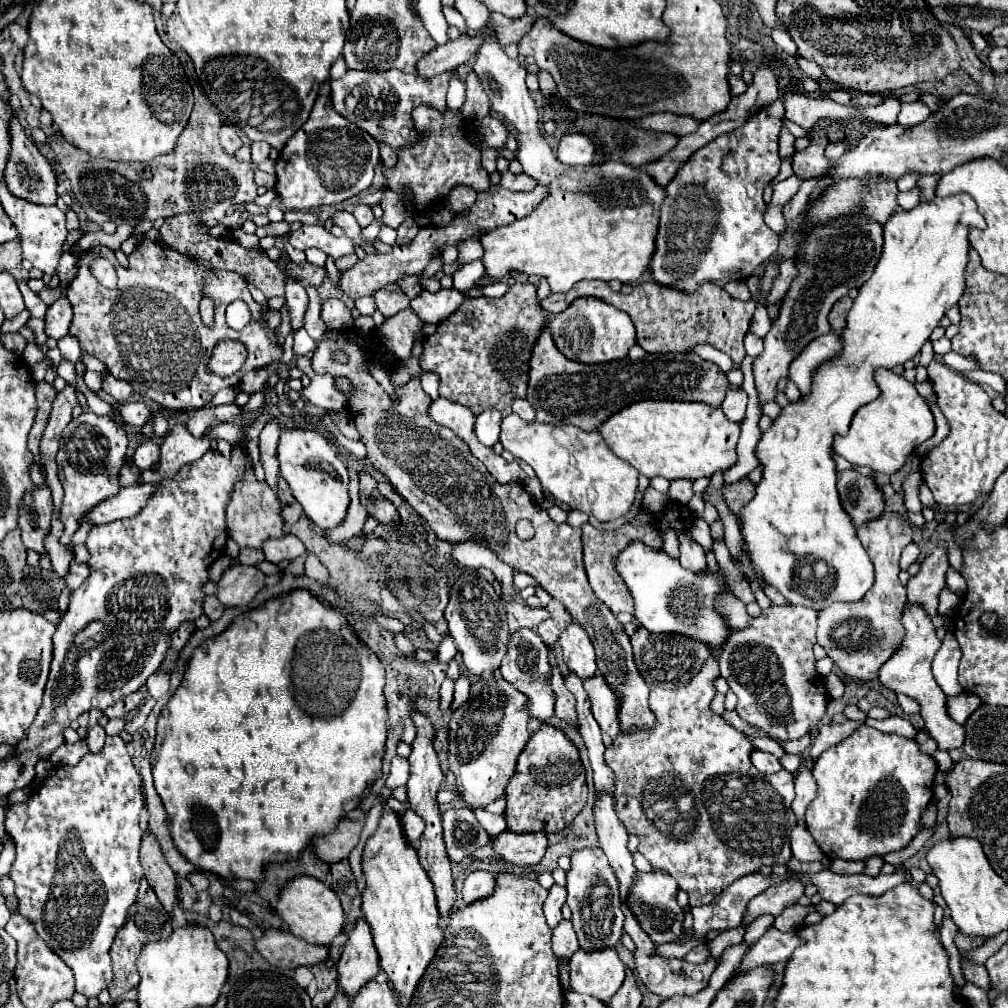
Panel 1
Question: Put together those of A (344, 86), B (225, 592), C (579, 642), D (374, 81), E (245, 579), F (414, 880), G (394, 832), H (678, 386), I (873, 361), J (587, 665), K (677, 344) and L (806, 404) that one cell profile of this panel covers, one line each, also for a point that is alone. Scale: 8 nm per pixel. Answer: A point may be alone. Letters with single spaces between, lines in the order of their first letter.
A D
B E
C J
F G
H
I L
K

